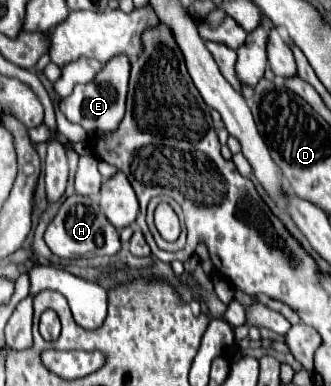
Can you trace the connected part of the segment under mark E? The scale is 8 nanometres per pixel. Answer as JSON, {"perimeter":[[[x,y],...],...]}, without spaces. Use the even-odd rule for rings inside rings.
{"perimeter":[[[126,56],[112,58],[104,70],[98,74],[94,84],[78,84],[74,92],[60,102],[60,110],[70,122],[80,124],[84,130],[102,128],[106,132],[116,132],[120,126],[120,120],[126,112],[126,94],[128,94],[128,76],[130,76],[130,64]]]}

